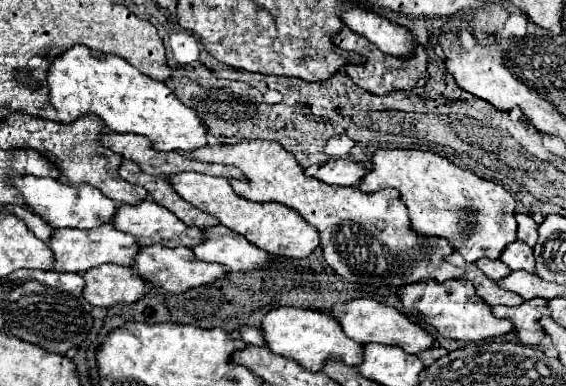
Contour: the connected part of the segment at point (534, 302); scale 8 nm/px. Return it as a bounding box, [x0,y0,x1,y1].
[491,299,547,345]

